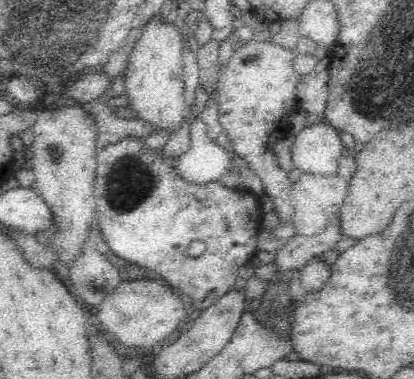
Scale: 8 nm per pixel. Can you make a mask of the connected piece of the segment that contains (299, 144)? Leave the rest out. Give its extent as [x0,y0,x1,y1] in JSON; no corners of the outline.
[293,124,344,177]

